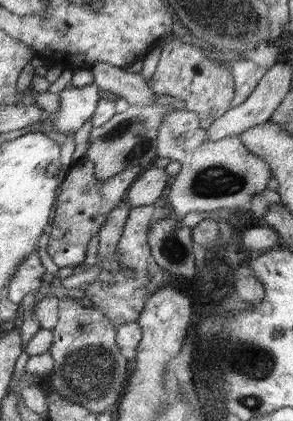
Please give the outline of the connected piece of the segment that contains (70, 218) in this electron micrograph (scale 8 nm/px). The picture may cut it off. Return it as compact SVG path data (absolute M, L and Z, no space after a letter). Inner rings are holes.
M85 156L71 163L59 180L55 215L50 221L50 236L46 242L48 257L56 266L72 267L73 272L80 270L90 238L97 234L108 213L124 199L128 187L141 172L138 167L128 167L104 181L96 181L92 163Z

